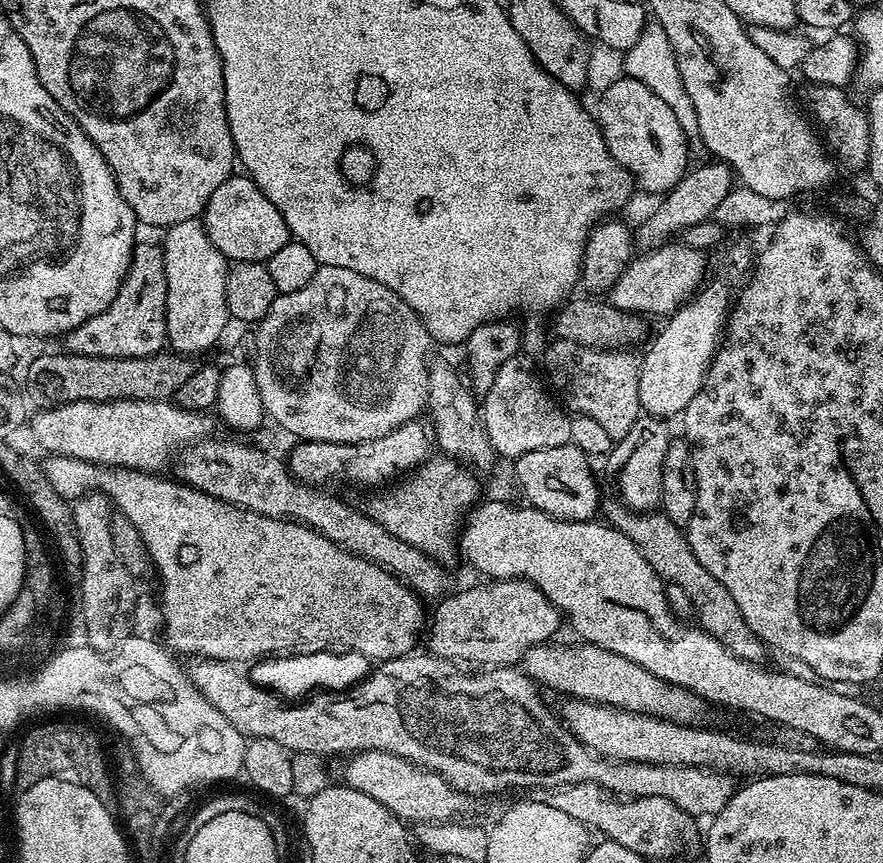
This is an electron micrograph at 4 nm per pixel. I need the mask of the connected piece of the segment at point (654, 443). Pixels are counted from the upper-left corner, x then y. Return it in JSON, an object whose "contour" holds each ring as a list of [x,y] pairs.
{"contour":[[[647,414],[641,415],[639,420],[634,422],[634,426],[630,426],[630,430],[626,433],[626,438],[615,441],[611,451],[606,456],[606,462],[614,471],[620,472],[616,476],[616,488],[618,499],[621,504],[625,504],[627,508],[635,508],[638,512],[650,512],[660,508],[660,499],[662,498],[662,462],[666,462],[666,450],[670,443],[670,435],[668,436],[668,428],[663,419]]]}

